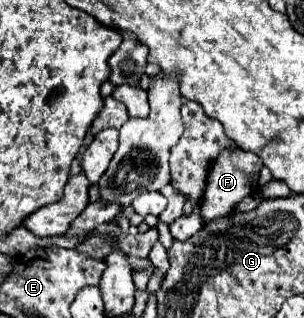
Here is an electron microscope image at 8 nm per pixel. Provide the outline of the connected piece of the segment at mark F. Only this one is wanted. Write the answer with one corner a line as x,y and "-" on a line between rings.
235,147
235,149
223,149
223,153
219,153
217,161
211,161
211,169
207,169
207,185
205,185
203,203
201,203
203,221
209,223
211,219
229,215
233,211
233,207
245,195
257,193
257,189
259,189
257,177
259,177
261,167
263,167
261,157
255,155
255,153
251,153
251,151
241,151
239,147

